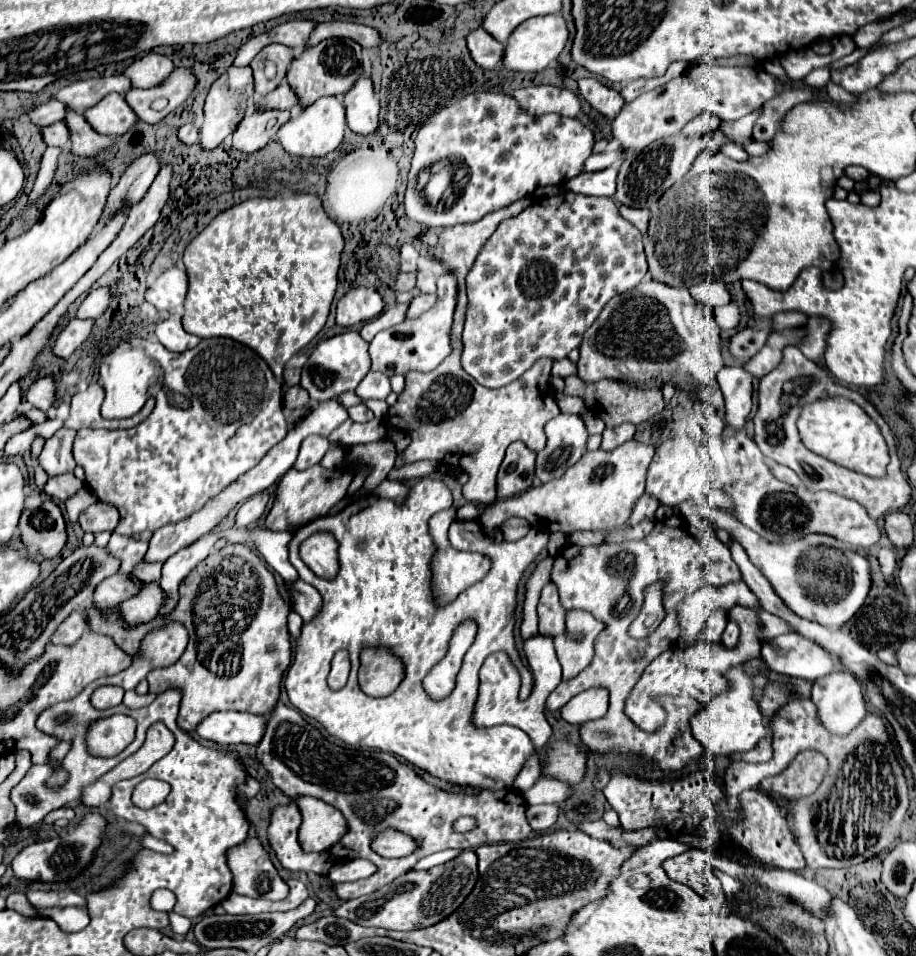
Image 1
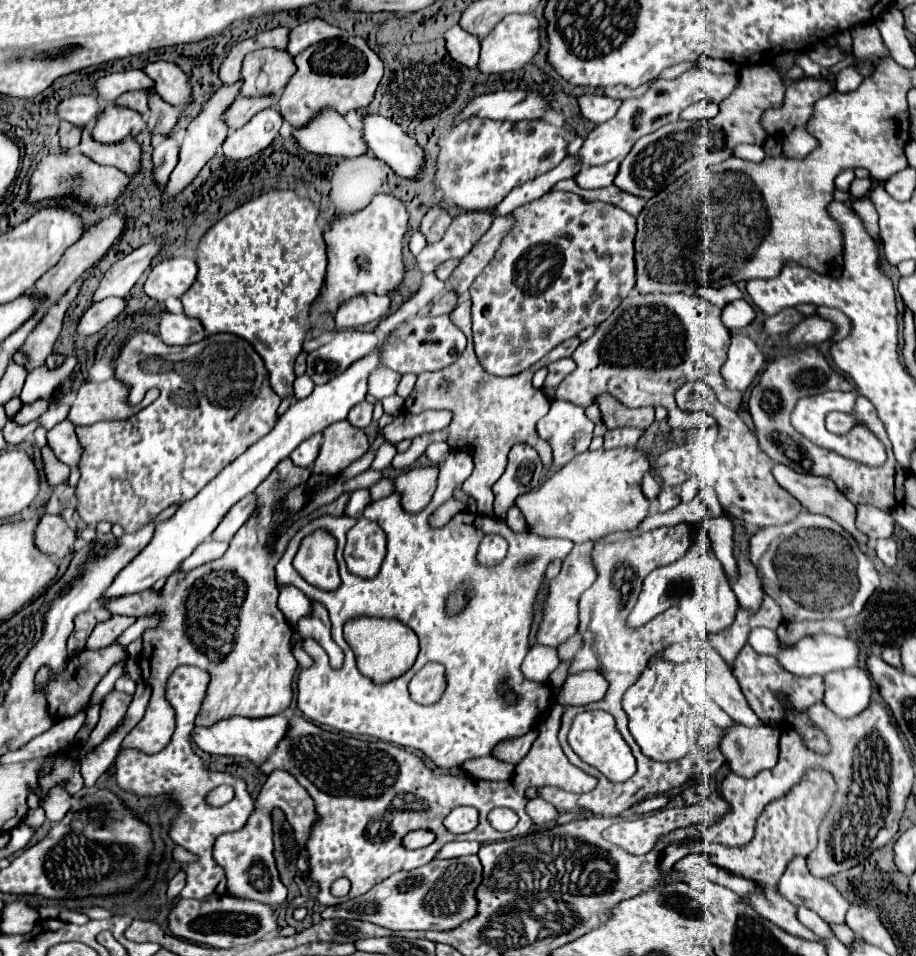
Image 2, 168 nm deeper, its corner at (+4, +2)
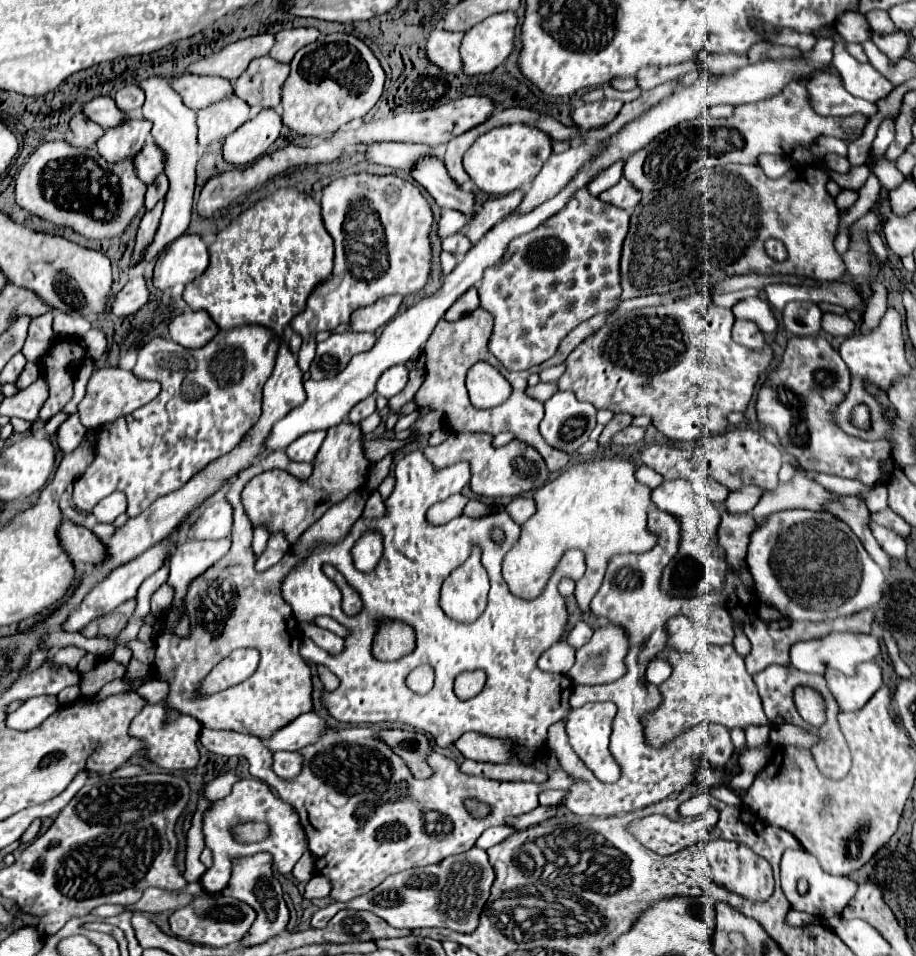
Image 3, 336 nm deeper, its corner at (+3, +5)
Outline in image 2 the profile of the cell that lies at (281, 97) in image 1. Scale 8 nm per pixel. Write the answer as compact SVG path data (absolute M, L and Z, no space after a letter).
M238 96L234 100L234 104L228 106L226 114L224 114L224 122L228 124L230 130L238 130L240 126L244 126L254 114L262 112L264 108L268 108L272 104L272 96L262 96L262 98L244 98Z

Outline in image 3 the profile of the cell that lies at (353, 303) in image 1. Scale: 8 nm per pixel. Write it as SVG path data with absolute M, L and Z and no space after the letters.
M389 295L389 297L381 297L377 299L373 305L361 307L357 311L353 311L351 319L349 319L349 329L353 331L377 331L383 325L387 325L399 311L403 297L401 295Z

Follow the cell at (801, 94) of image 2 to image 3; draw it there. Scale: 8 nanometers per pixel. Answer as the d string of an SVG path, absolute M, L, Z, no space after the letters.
M819 71L813 73L811 79L805 81L809 103L815 113L819 115L833 115L833 117L849 117L855 113L873 115L877 105L865 99L853 97L845 87L837 73L833 71Z

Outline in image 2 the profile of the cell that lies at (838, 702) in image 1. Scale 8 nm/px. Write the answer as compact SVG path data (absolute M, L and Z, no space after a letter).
M846 668L824 676L824 704L840 718L852 718L870 704L872 680L864 668Z

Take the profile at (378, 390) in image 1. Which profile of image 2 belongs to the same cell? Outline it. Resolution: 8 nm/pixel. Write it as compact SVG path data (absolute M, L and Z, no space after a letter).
M378 368L370 374L370 380L368 380L368 394L372 394L374 398L382 400L386 396L392 396L396 394L396 388L398 388L398 382L400 382L402 374L398 372L392 372L390 368Z

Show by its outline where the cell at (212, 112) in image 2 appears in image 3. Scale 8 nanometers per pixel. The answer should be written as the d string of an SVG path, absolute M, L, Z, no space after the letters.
M161 199L151 211L147 211L143 215L139 231L137 231L137 245L135 245L135 253L133 253L133 265L137 265L137 253L141 253L141 249L145 249L145 245L149 245L149 241L153 239L153 233L157 231L163 207L165 207L165 199Z

